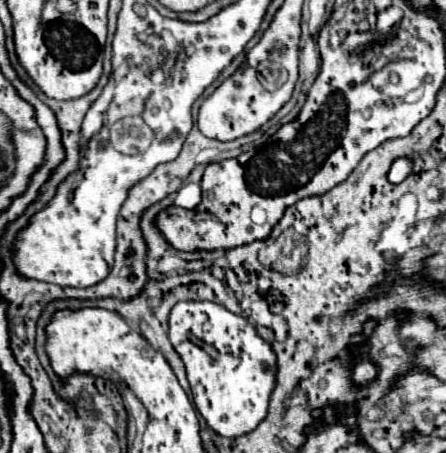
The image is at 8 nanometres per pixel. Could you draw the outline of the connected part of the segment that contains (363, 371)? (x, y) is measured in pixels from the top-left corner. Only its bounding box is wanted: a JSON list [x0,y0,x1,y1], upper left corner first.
[354,361,376,383]

